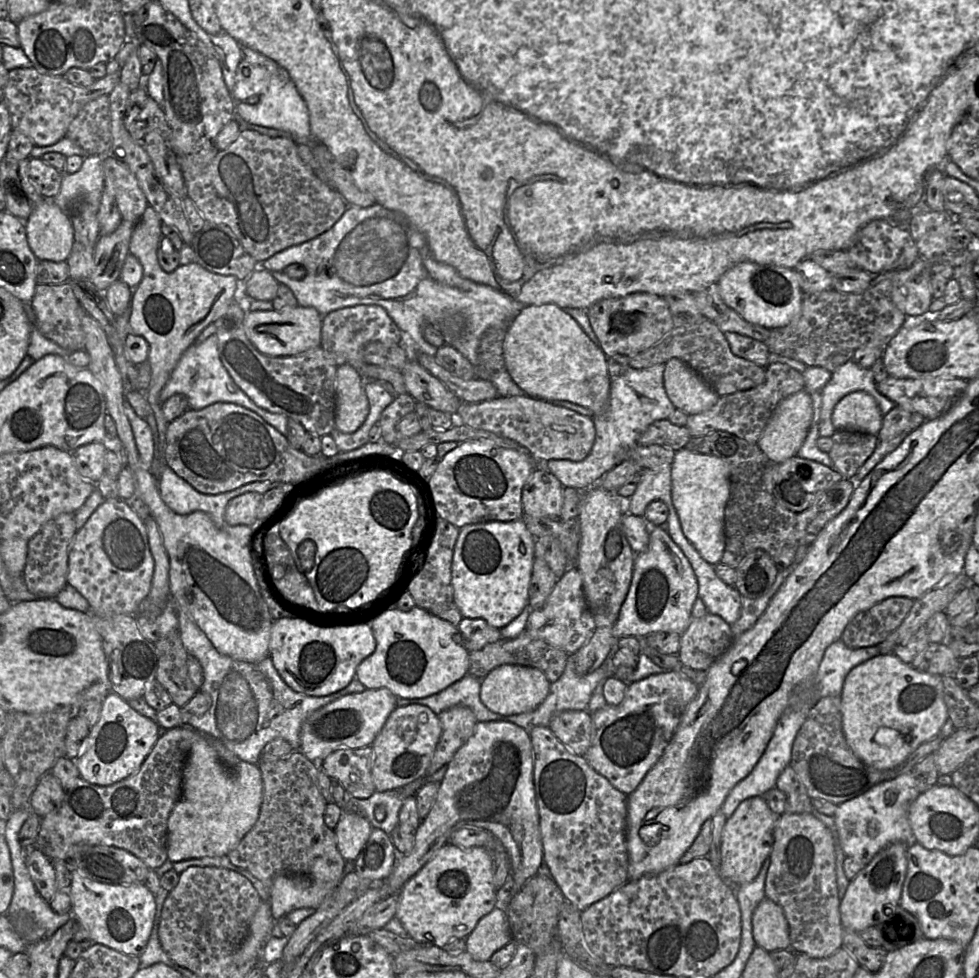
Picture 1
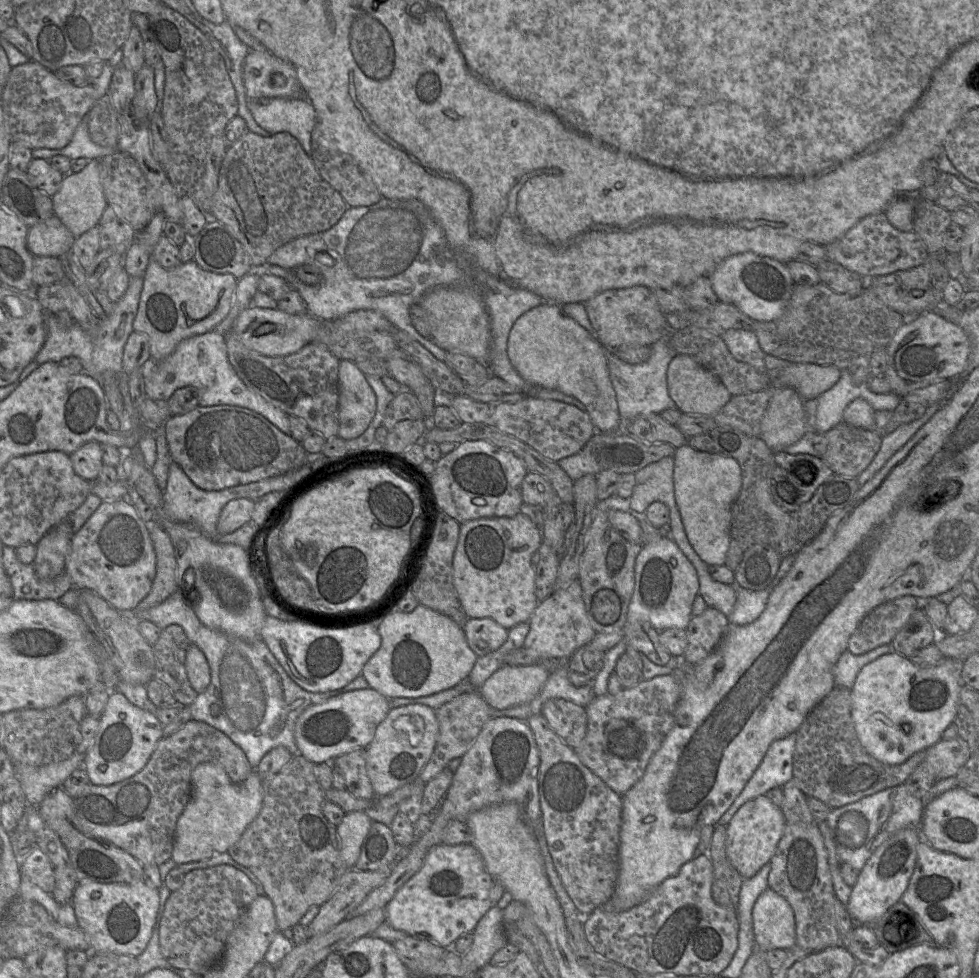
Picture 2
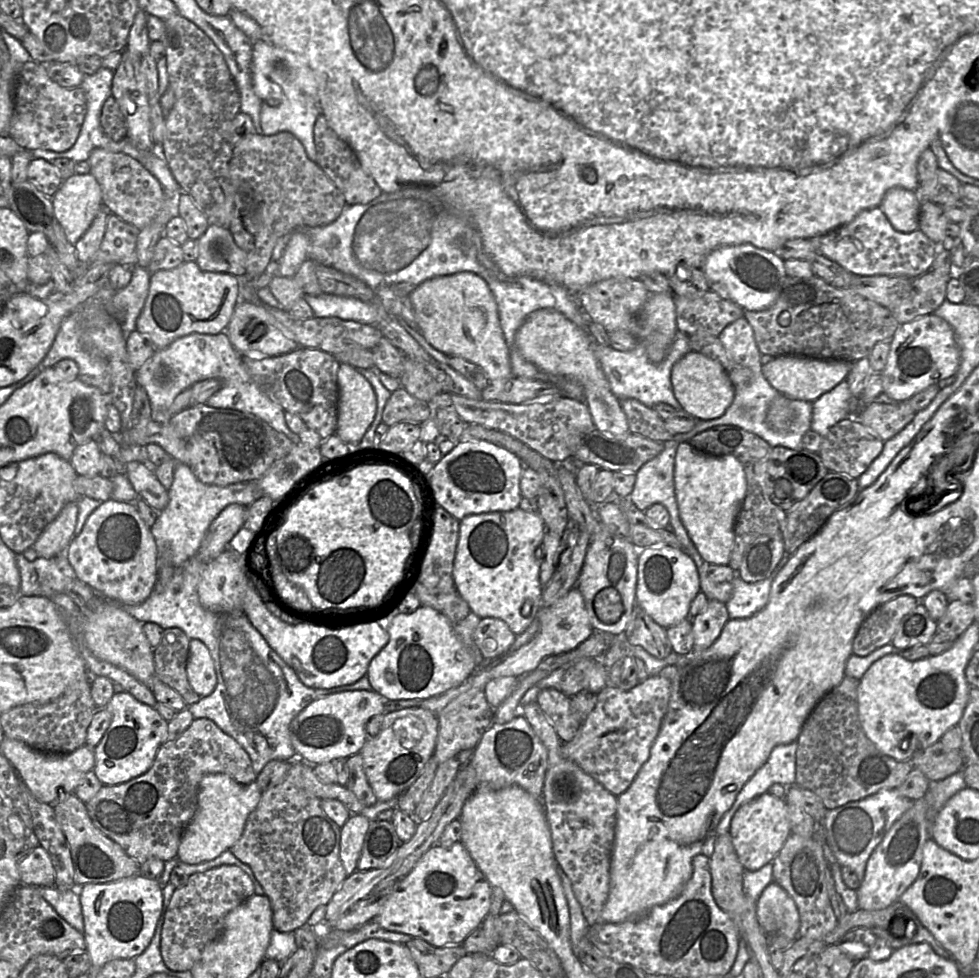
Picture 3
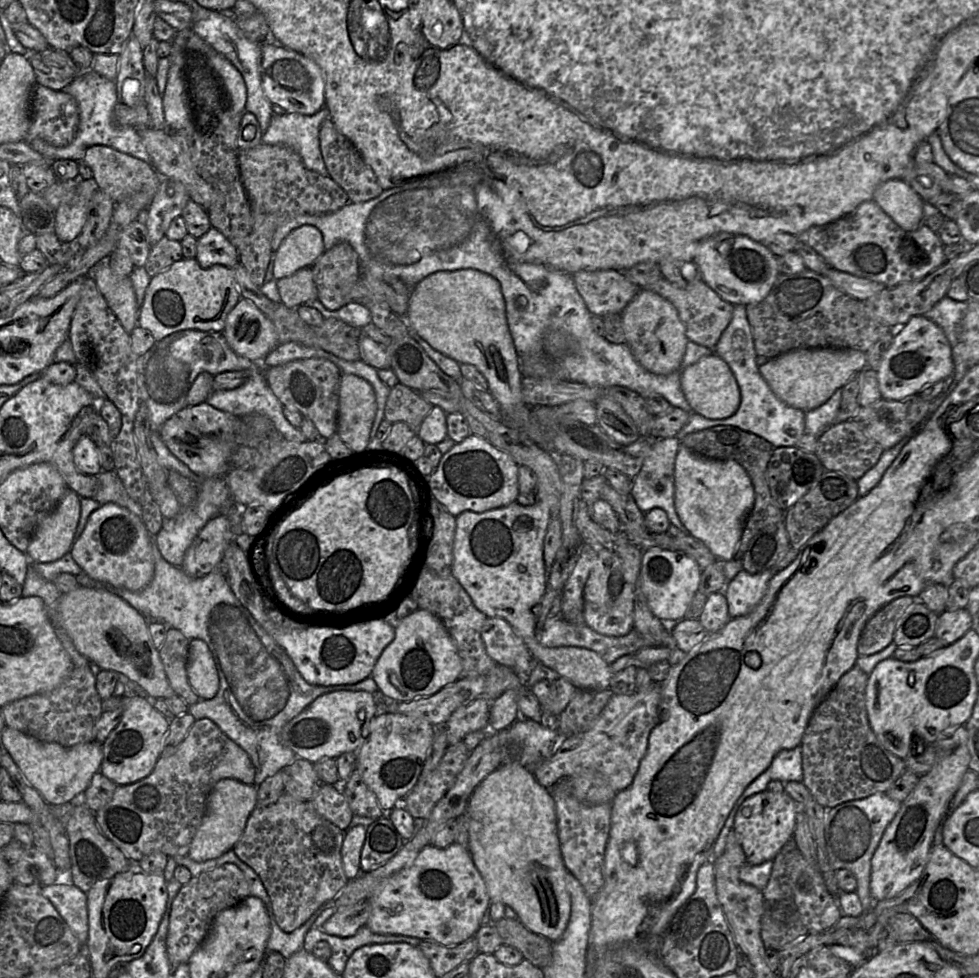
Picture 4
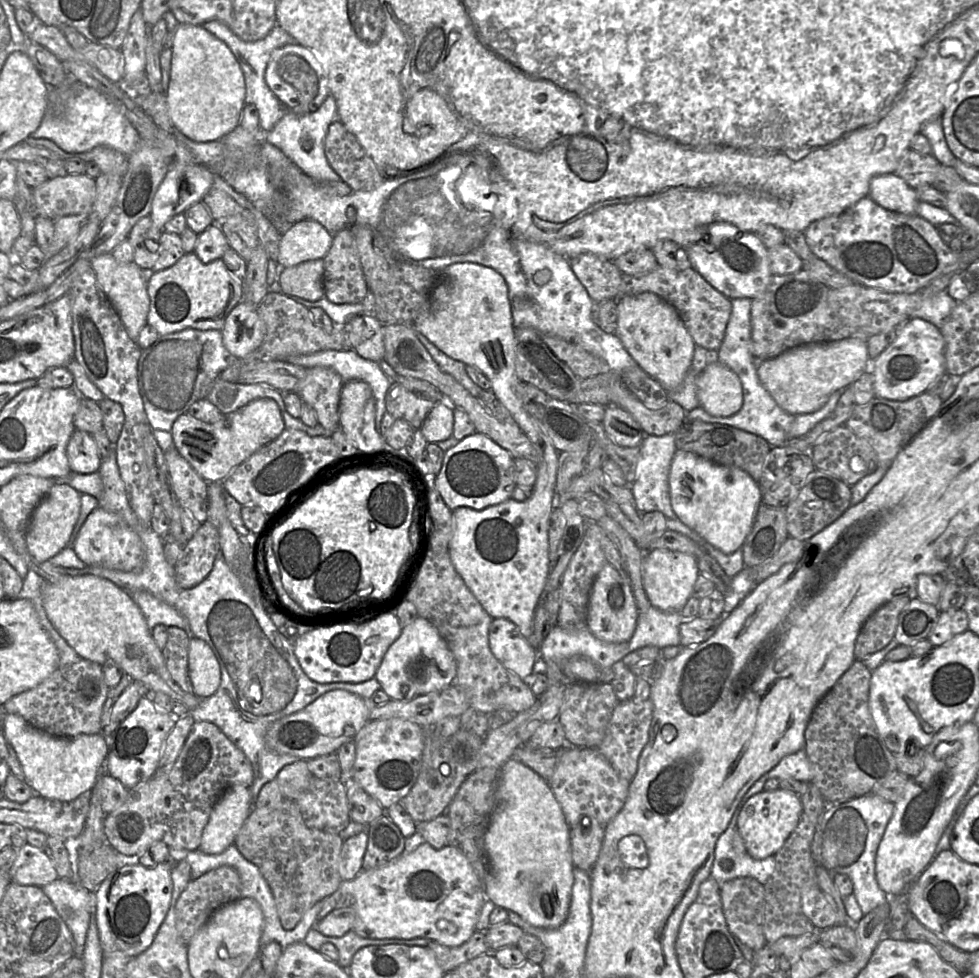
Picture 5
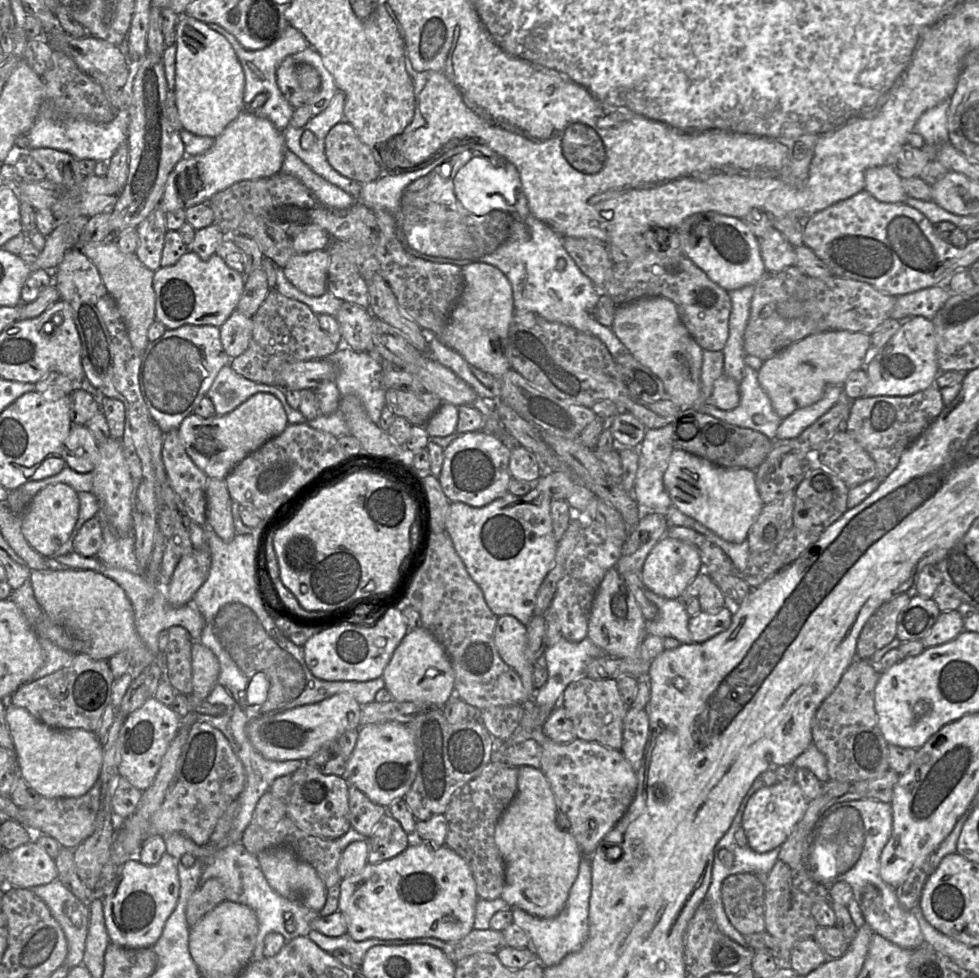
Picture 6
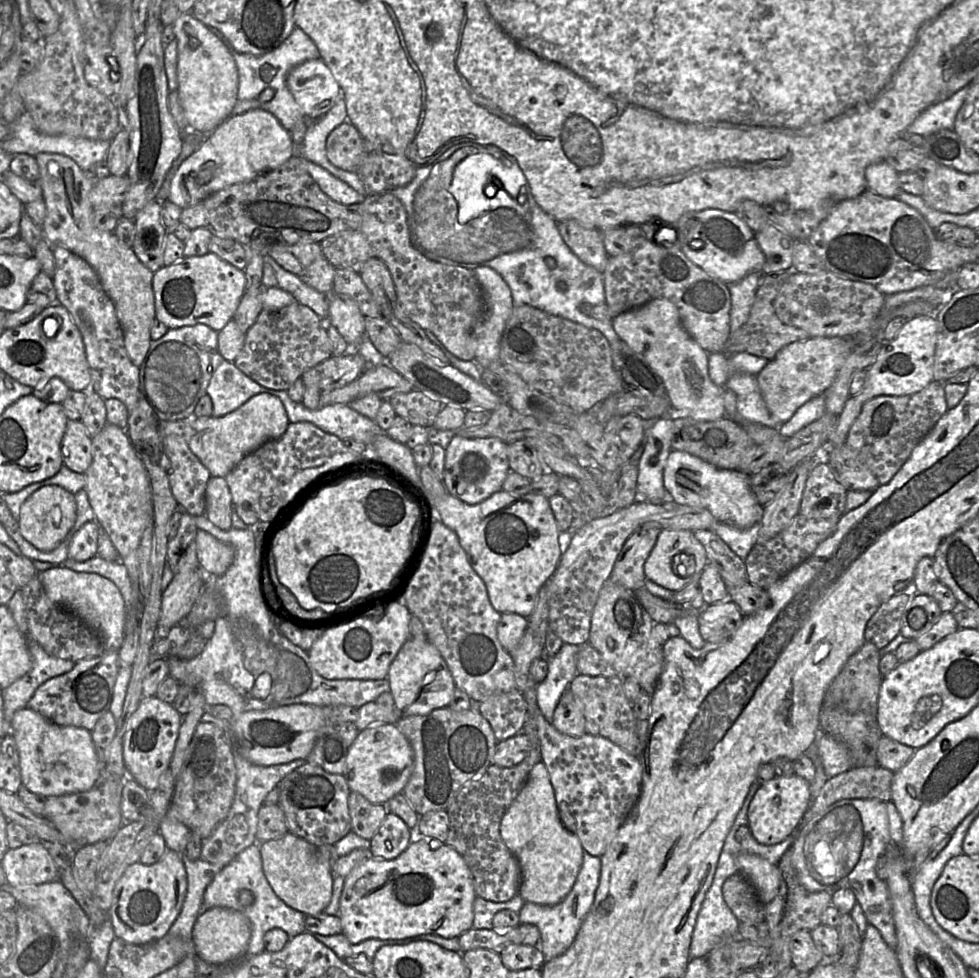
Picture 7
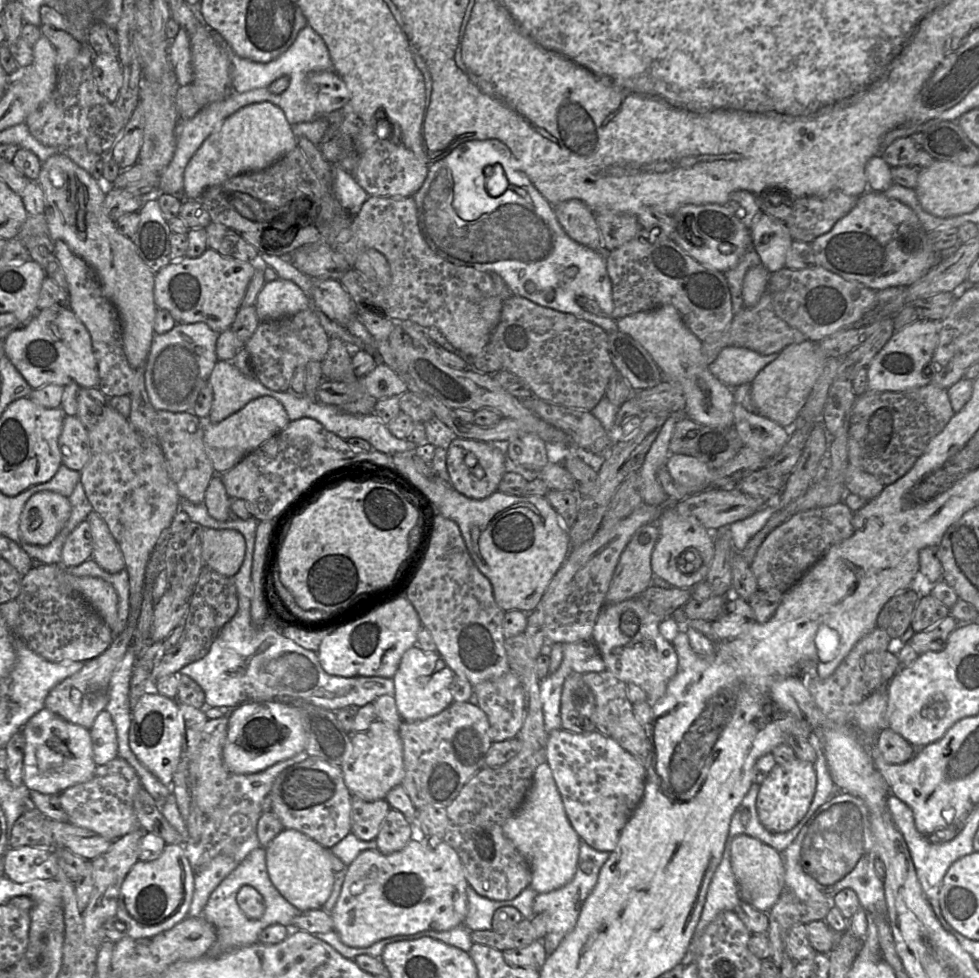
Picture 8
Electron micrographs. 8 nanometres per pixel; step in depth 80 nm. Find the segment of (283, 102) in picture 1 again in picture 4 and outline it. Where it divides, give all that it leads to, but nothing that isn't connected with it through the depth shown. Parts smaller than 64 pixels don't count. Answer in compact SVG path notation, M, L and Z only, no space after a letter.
M273 105L273 115L268 128L262 134L262 143L268 145L283 145L295 151L306 168L323 176L329 176L319 145L319 129L322 122L329 118L329 111L324 105L314 114L286 112L278 105Z

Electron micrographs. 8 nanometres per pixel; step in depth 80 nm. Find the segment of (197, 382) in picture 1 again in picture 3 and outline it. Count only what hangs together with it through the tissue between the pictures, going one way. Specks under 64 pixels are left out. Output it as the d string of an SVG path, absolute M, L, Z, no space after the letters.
M225 332L182 336L166 348L156 349L136 371L136 383L145 389L153 413L169 408L176 396L193 384L213 378L220 380L222 385L207 399L208 406L254 414L294 443L300 443L299 434L292 432L286 424L284 409L257 387L243 361L243 355L232 346Z

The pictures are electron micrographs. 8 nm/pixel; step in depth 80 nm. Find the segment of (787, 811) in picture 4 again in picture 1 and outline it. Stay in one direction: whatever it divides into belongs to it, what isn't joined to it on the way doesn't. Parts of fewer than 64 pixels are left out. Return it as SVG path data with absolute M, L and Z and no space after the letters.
M754 796L742 801L727 818L722 831L721 862L718 868L721 877L736 888L753 881L763 862L769 857L774 842L774 830L780 815L773 812L765 797Z

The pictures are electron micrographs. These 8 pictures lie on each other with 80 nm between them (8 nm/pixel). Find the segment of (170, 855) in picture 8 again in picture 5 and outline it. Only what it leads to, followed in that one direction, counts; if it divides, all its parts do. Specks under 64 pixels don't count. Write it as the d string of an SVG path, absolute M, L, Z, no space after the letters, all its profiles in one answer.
M169 860L154 867L126 864L99 885L95 891L96 919L103 953L121 951L136 957L152 944L170 907L171 871Z

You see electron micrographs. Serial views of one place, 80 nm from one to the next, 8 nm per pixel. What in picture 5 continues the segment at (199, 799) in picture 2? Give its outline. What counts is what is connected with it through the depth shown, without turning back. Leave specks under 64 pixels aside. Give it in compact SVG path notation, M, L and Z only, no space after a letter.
M235 784L225 789L211 812L198 849L206 854L222 853L235 843L252 809L249 787Z

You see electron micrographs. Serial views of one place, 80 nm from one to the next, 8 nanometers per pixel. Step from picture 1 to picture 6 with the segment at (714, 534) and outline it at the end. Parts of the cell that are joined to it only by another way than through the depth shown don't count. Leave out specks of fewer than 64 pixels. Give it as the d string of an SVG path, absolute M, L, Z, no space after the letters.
M682 450L671 453L663 481L674 507L727 542L747 540L764 507L757 490L755 471L721 467Z

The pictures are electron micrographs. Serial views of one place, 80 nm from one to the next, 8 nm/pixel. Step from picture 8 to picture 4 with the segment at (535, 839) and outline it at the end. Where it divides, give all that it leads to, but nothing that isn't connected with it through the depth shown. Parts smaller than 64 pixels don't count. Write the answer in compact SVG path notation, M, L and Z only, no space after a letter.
M519 763L502 764L475 789L464 812L468 822L468 852L482 876L491 901L510 906L521 923L552 943L559 940L570 918L570 895L565 876L568 872L560 850L557 814L549 788L542 786L532 770Z

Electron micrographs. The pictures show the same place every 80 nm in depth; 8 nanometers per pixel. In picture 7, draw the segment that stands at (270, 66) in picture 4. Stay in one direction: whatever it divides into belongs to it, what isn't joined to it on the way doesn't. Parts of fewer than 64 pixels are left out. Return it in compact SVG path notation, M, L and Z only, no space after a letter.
M320 58L294 67L286 84L308 120L321 118L342 97L339 84Z

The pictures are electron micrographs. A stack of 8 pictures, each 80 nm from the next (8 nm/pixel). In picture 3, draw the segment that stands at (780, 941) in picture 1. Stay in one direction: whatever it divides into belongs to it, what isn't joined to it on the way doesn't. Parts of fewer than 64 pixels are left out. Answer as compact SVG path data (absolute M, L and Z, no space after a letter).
M773 880L756 901L756 916L767 936L778 935L790 940L799 936L797 906L791 896Z

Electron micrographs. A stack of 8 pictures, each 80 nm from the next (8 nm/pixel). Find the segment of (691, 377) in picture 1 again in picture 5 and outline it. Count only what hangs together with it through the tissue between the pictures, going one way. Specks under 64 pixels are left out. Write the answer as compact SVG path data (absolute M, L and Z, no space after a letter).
M716 361L707 365L696 380L699 407L717 417L736 414L743 405L743 388L737 374Z

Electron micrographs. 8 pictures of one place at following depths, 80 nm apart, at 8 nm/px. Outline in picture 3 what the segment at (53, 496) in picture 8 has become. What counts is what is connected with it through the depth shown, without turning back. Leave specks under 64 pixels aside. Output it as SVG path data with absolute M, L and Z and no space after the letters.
M77 501L67 503L31 546L38 557L50 559L65 553L75 530Z

